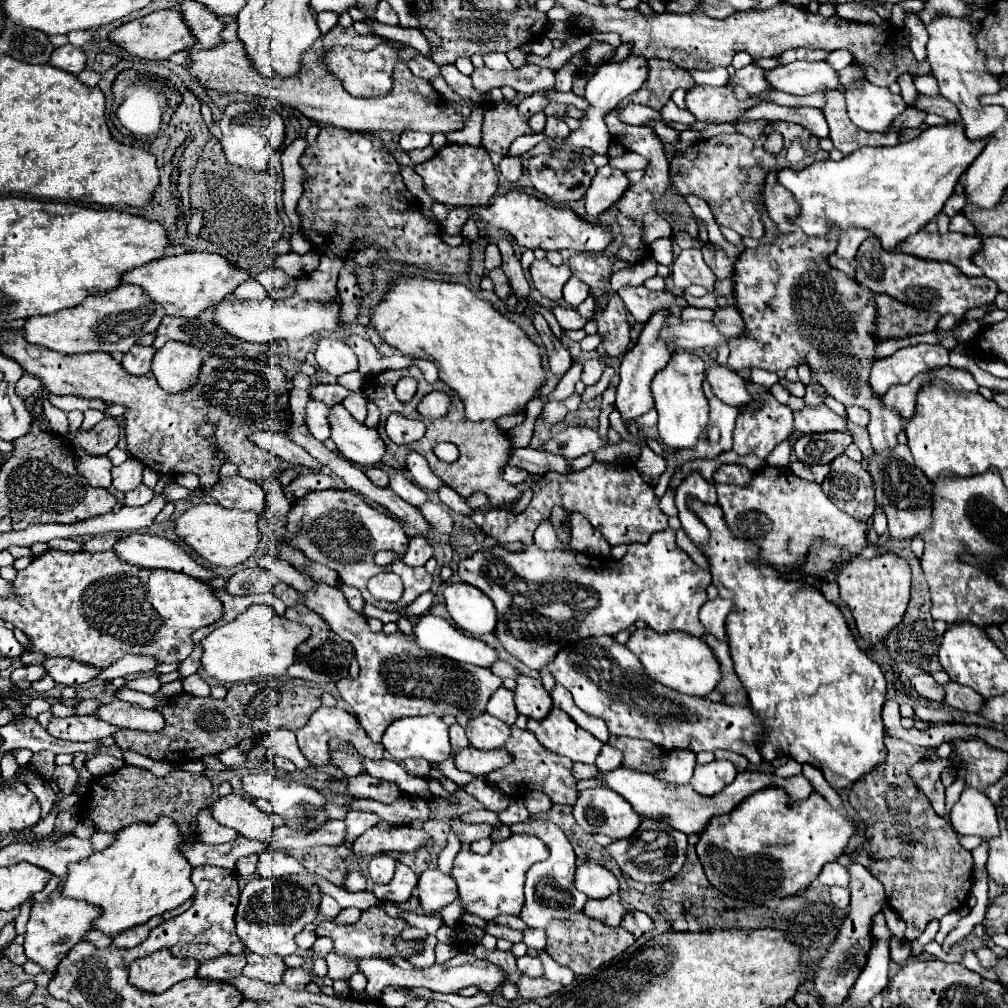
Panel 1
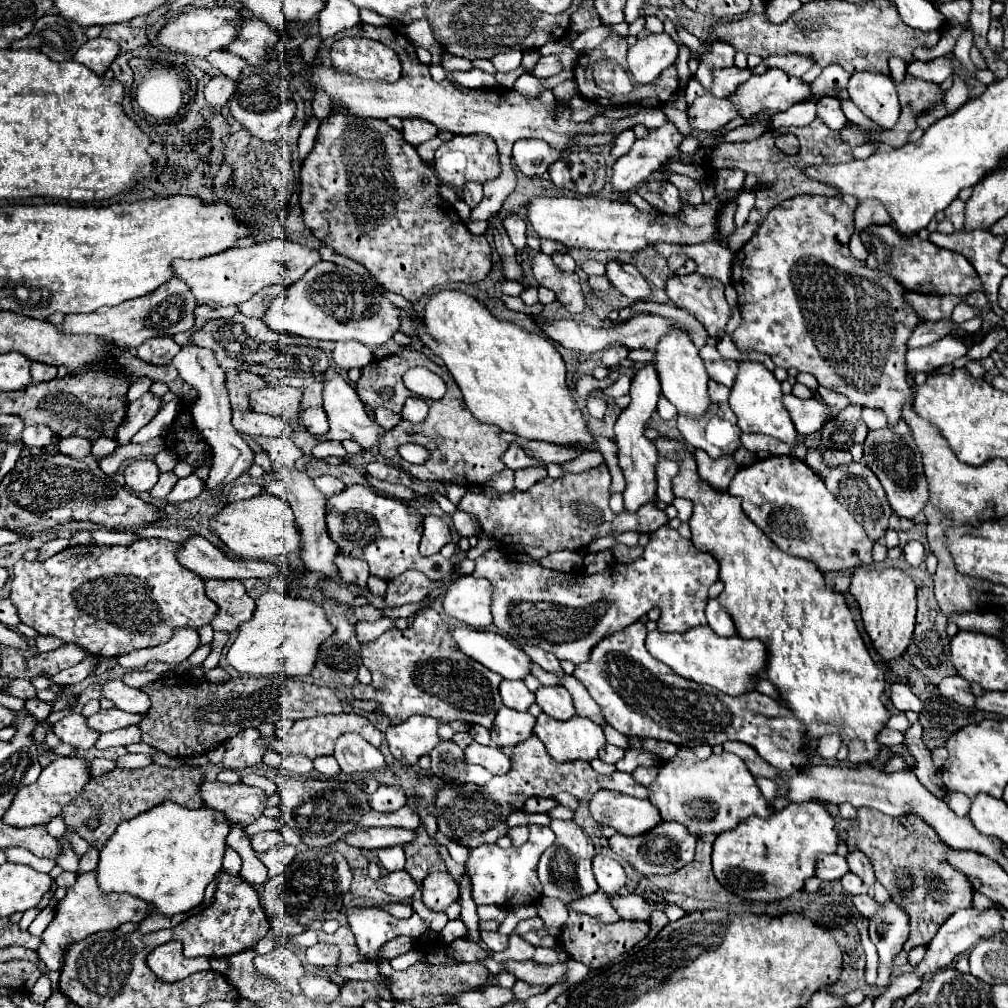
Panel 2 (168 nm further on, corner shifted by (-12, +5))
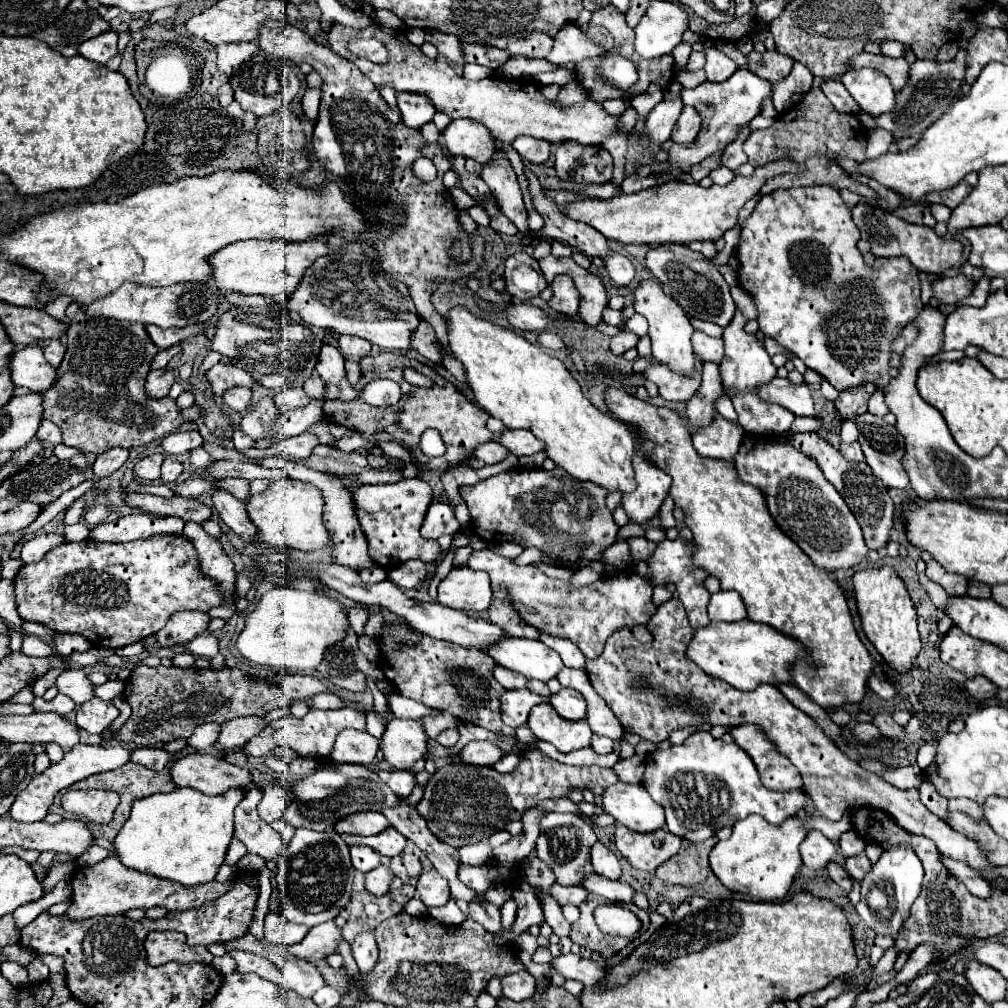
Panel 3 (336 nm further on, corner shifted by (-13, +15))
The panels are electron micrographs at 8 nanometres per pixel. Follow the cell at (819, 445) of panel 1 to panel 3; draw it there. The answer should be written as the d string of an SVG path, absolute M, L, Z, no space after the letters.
M860 385L858 389L846 389L840 393L840 397L834 401L834 407L842 421L856 419L866 413L866 403L870 395L874 393L874 385Z

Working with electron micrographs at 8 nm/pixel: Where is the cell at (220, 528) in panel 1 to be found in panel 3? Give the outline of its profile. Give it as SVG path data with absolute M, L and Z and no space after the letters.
M290 477L274 481L262 493L246 499L246 511L250 521L256 525L258 543L272 549L290 547L302 551L316 551L328 547L330 539L326 537L326 527L322 523L322 507L324 499L318 487Z

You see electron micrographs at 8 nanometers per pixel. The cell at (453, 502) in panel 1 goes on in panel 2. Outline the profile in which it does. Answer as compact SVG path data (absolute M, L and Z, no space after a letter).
M599 465L579 475L561 475L559 479L545 477L527 491L513 489L511 493L497 493L495 497L487 493L471 493L459 501L459 511L471 513L481 523L481 529L491 535L497 543L521 545L521 547L543 547L549 553L555 551L579 551L589 547L595 539L607 535L621 535L625 531L653 533L667 525L667 515L647 503L637 513L623 511L615 515L609 507L609 487L611 475L607 465Z

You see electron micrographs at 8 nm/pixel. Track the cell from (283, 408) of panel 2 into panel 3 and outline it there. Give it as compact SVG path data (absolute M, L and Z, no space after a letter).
M226 363L214 365L206 375L214 387L216 397L222 397L224 391L228 391L232 387L248 387L248 389L260 387L260 381L256 381L250 373L246 373L240 367L230 367Z

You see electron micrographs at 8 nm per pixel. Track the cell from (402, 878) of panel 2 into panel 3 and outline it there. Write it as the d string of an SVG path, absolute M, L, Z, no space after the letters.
M380 865L372 871L366 873L366 889L374 895L384 895L390 891L390 885L392 885L392 879L394 879L394 871L386 865Z

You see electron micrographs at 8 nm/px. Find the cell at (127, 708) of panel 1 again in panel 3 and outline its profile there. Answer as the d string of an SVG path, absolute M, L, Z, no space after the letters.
M92 697L80 705L76 713L76 725L88 733L102 733L118 715L120 711L110 701Z

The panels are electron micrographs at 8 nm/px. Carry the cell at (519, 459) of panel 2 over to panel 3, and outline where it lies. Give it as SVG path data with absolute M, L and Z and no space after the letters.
M490 441L490 443L478 445L478 449L476 449L476 453L474 453L474 459L470 459L468 465L470 465L470 467L492 465L492 463L504 461L508 455L510 455L510 451L508 451L504 445L500 445L498 441Z

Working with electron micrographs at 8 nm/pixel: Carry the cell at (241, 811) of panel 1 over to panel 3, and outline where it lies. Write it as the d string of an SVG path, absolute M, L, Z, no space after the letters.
M208 753L178 759L172 767L172 779L178 787L192 787L204 795L220 795L228 789L242 789L246 793L252 785L252 773L248 769Z

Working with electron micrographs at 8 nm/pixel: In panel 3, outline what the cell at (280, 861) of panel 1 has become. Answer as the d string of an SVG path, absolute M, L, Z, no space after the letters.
M252 787L246 797L236 807L234 835L246 845L248 853L260 855L266 861L274 861L284 853L284 841L280 833L262 823L258 815L258 801L262 799L262 789Z

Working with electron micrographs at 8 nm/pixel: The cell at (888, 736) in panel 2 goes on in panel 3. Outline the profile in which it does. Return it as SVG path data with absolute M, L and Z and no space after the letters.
M858 723L858 725L854 727L852 733L854 733L860 741L866 741L866 743L882 737L882 733L878 731L878 727L876 727L874 723Z

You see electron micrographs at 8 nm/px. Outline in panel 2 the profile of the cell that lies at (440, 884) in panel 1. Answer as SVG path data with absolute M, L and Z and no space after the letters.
M431 873L425 877L421 893L431 911L445 911L453 901L459 899L459 887L447 873Z

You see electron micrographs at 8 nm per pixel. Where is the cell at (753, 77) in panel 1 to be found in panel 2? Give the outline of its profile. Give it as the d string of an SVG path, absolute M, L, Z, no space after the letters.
M725 67L725 69L715 69L713 71L713 85L711 93L717 97L727 97L735 93L735 89L751 77L749 69L737 69L737 67Z

